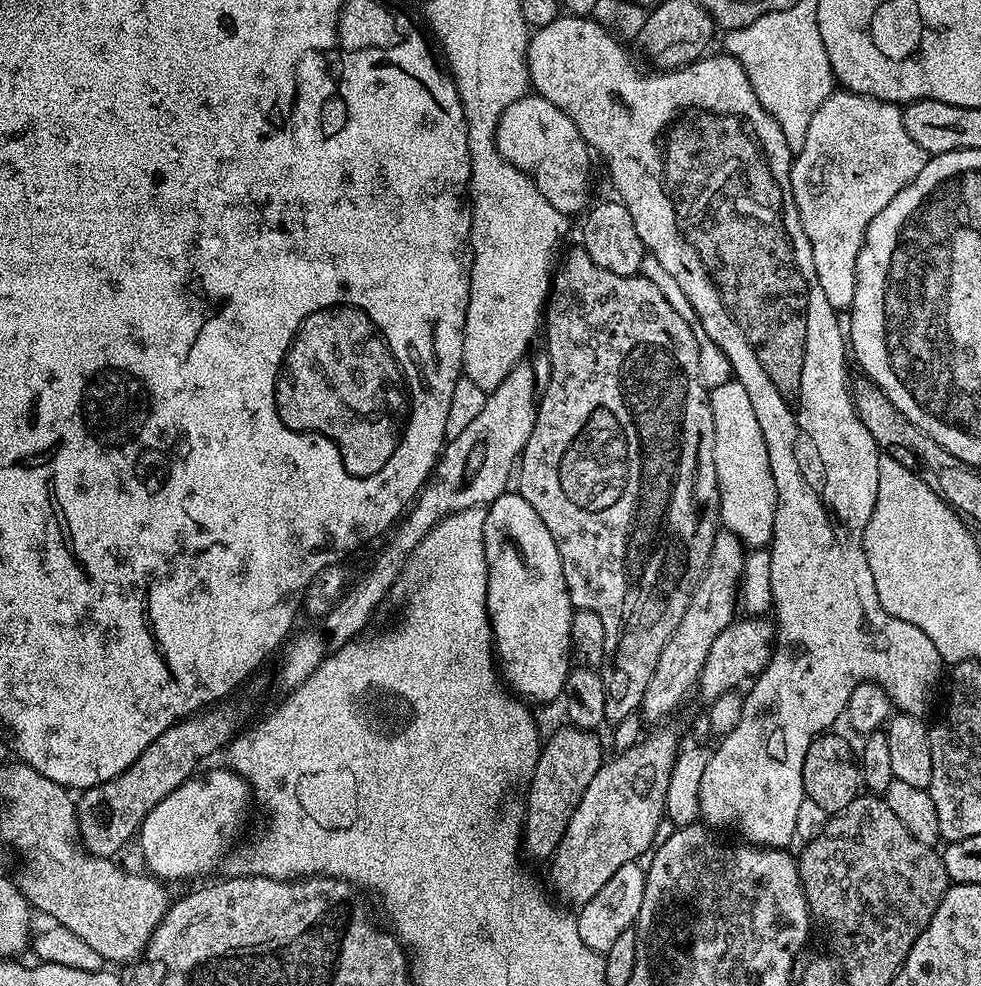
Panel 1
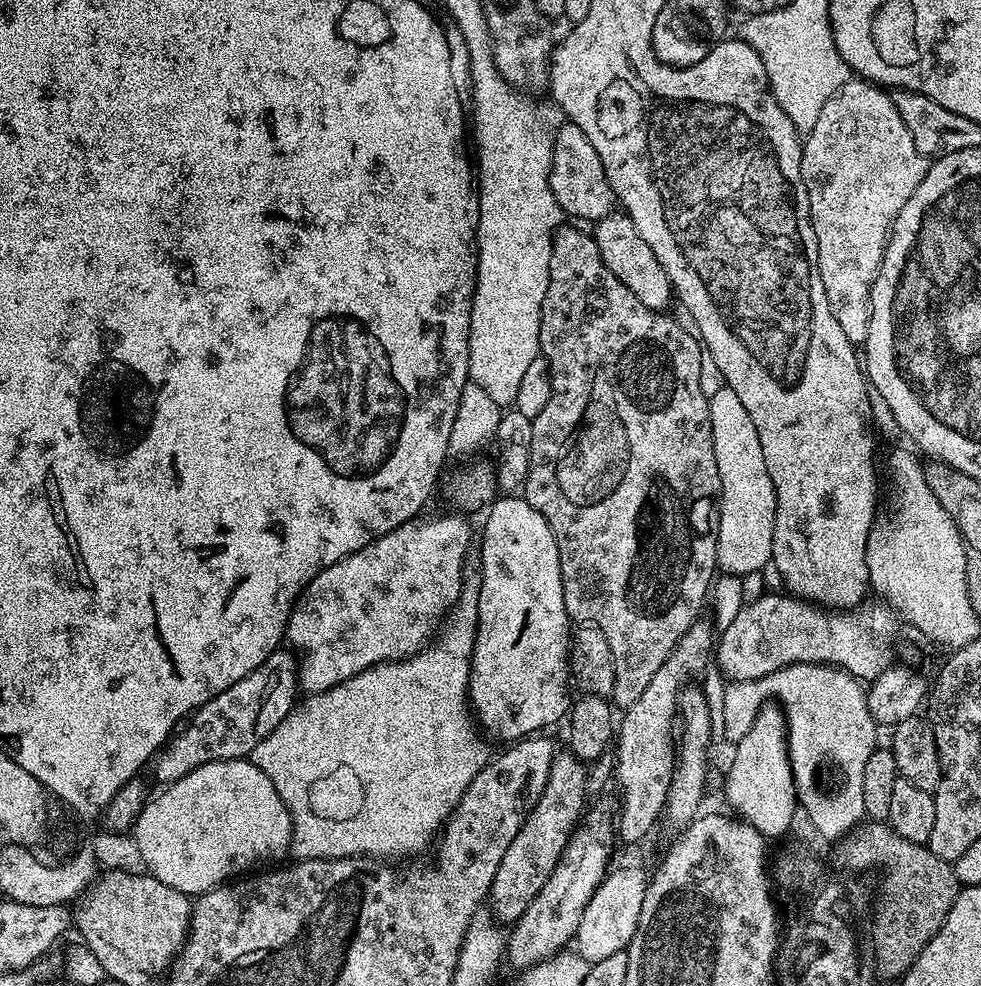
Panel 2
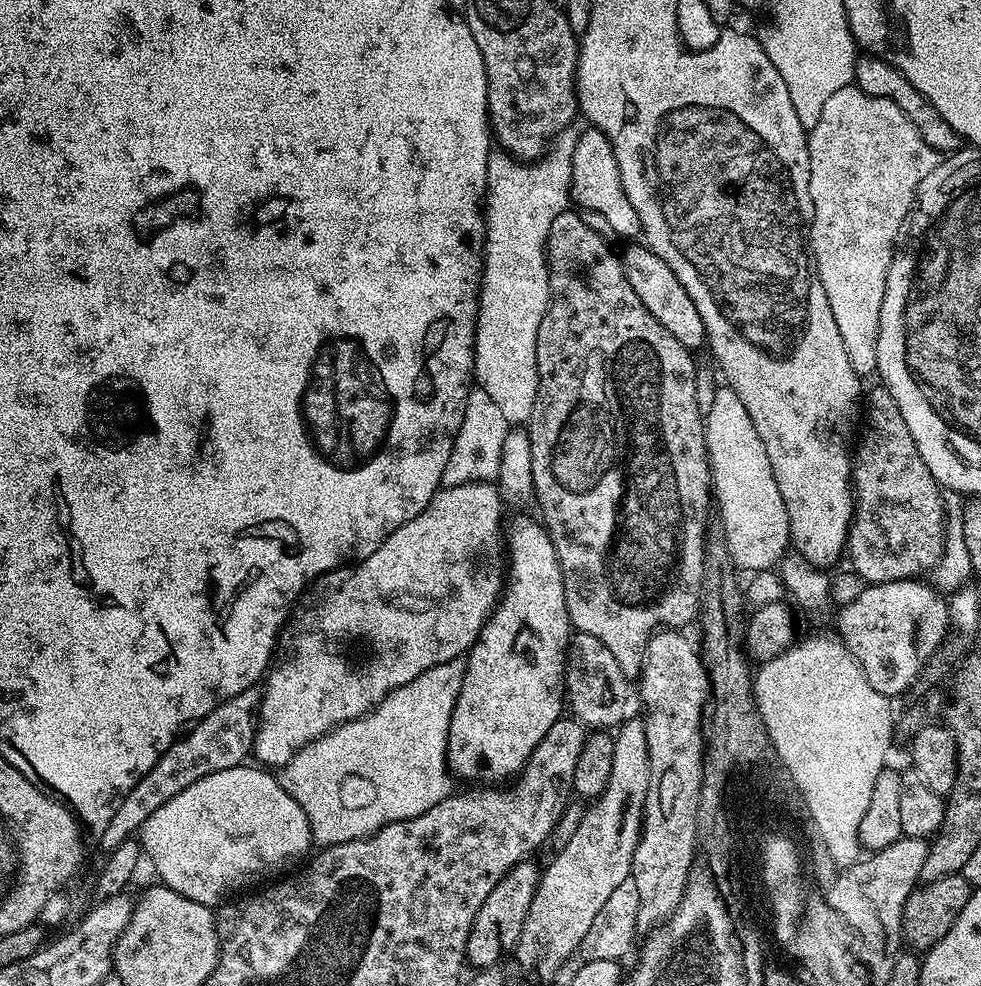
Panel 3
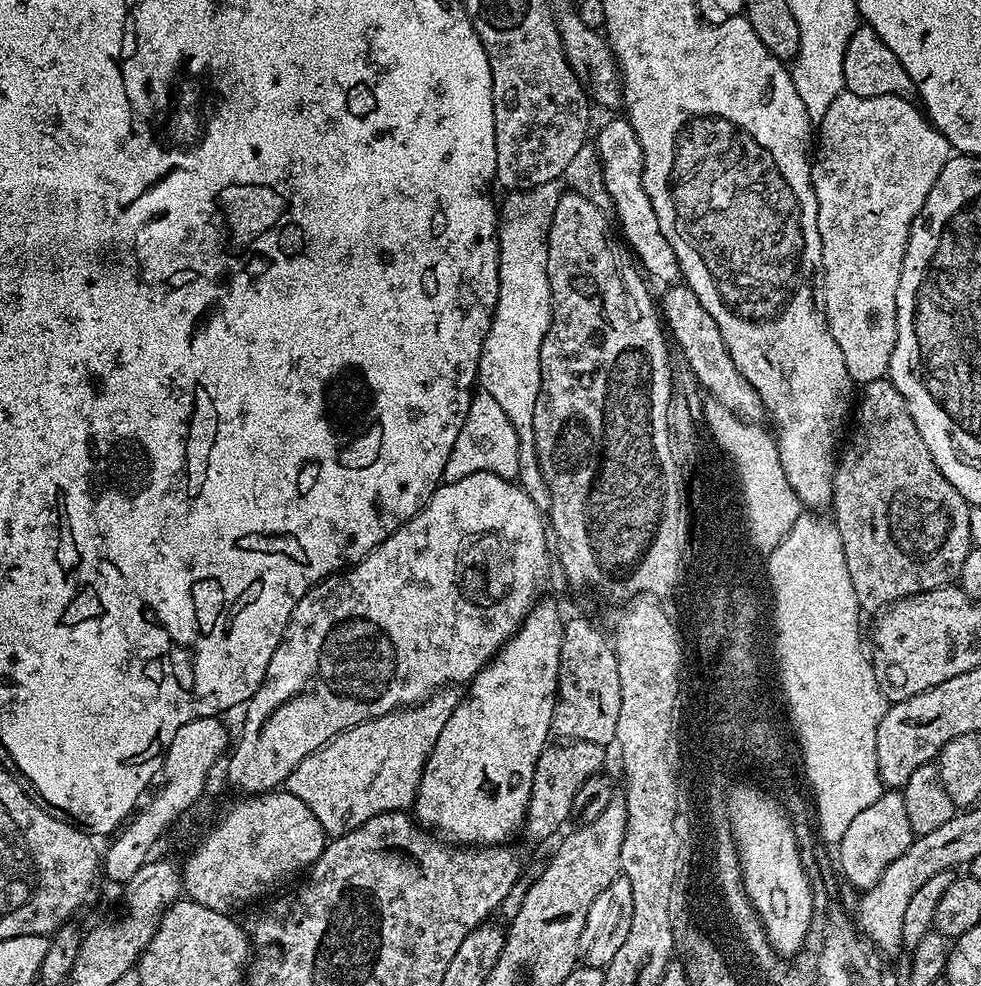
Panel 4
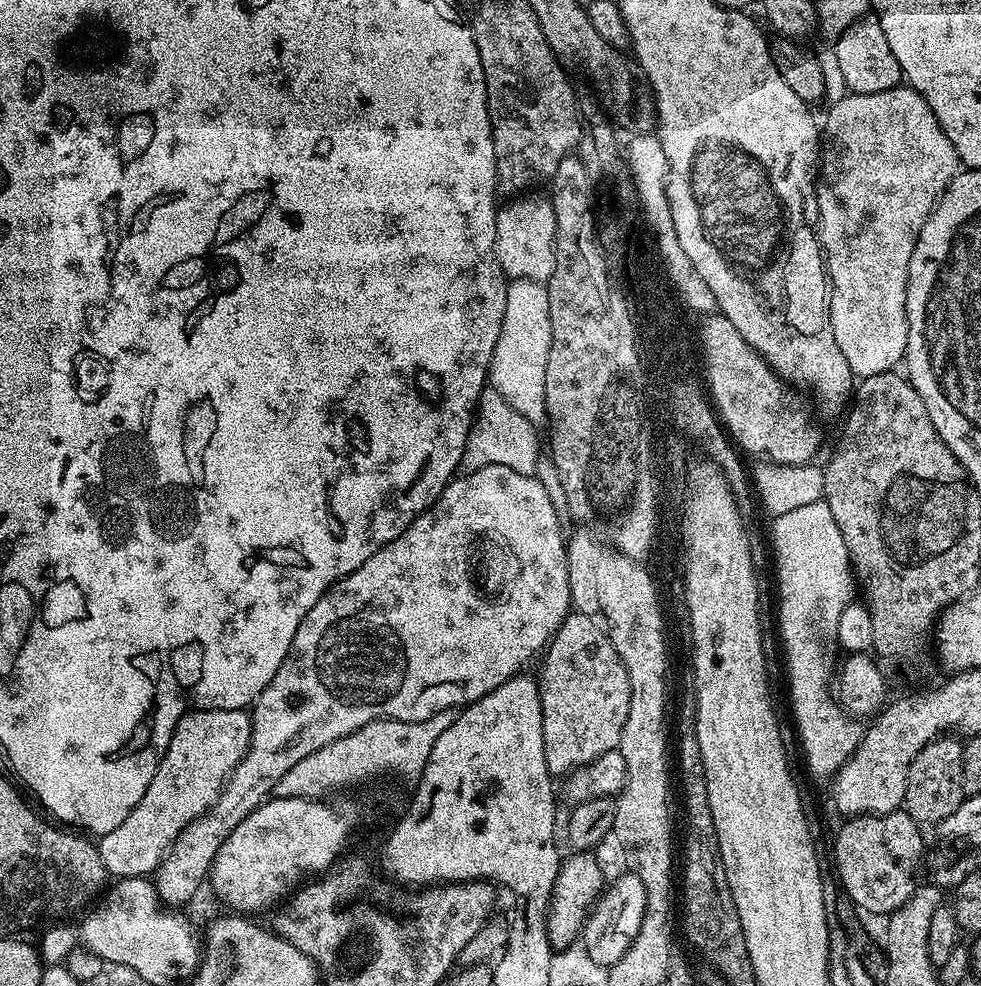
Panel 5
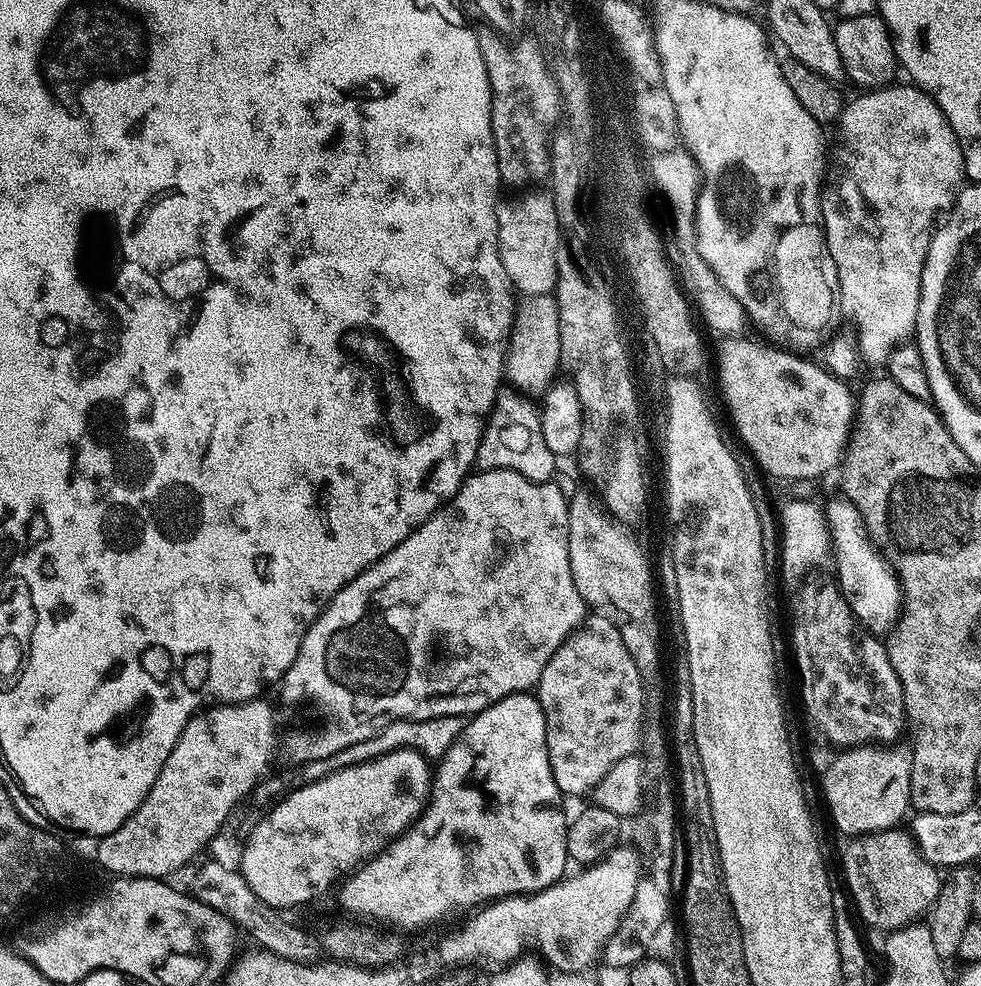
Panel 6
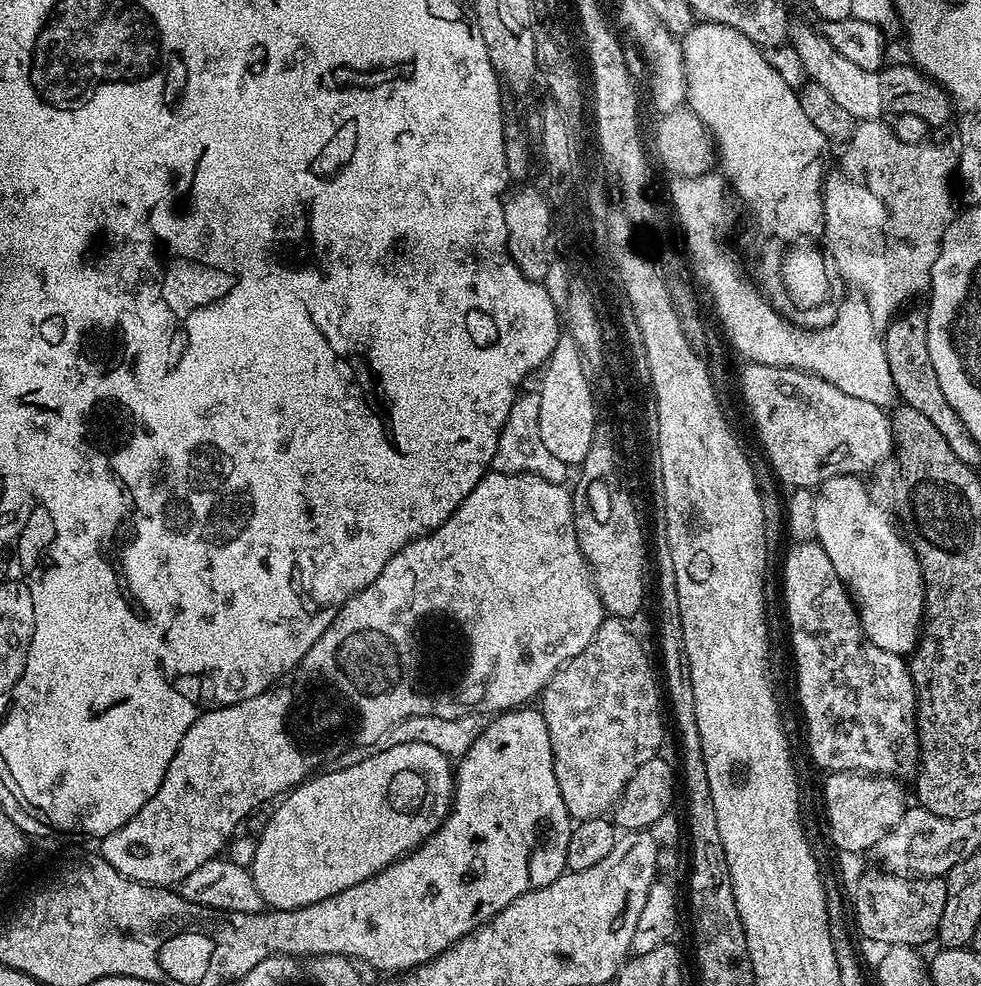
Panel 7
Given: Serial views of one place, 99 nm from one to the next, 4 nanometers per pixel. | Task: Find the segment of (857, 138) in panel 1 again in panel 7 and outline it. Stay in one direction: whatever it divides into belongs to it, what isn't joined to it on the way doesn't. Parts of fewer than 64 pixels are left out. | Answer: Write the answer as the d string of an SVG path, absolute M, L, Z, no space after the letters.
M879 119L857 123L852 137L843 145L840 161L827 169L822 189L827 255L839 279L860 291L857 293L868 303L877 330L887 328L907 300L929 291L940 243L954 219L952 184L954 188L954 173L958 168L958 156L953 149L951 152L944 144L907 144L884 123L888 122Z

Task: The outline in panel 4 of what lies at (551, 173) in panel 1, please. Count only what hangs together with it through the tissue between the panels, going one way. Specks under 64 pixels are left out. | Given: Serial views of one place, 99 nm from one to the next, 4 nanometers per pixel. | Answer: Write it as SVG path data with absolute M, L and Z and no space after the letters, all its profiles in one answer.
M620 118L601 126L596 140L594 136L594 147L602 166L604 192L612 199L612 204L616 207L616 216L620 219L620 228L624 231L623 243L628 243L632 247L633 254L637 256L637 263L650 278L656 278L664 286L677 283L681 279L677 255L671 249L670 242L667 242L658 218L655 217L649 195L642 186L644 155L638 136L634 134L627 119Z

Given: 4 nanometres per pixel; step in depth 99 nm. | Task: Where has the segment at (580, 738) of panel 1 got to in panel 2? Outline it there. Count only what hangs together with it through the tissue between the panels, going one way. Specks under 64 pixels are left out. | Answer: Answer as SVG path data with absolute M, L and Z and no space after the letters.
M557 751L550 766L546 790L542 790L542 798L538 798L536 805L528 811L522 830L518 830L514 842L510 842L502 862L498 862L498 874L494 874L490 905L496 911L495 919L501 925L511 926L520 920L526 906L538 898L538 890L542 890L550 874L554 874L554 866L558 866L558 858L562 858L585 811L588 771L585 761L579 760L571 751Z

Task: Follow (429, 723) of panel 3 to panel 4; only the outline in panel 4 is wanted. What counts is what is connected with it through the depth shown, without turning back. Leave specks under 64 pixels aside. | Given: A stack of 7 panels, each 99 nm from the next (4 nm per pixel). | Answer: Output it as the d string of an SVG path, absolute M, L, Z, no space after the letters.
M445 686L418 704L398 708L376 720L339 732L324 747L298 762L296 769L288 775L286 791L294 794L294 798L302 798L302 802L310 806L310 814L318 818L324 833L332 838L354 831L362 826L362 822L374 818L374 814L411 809L416 802L416 791L430 750L434 742L438 742L438 734L442 734L446 718L450 718L462 699L461 693L456 692L459 691L455 687Z

